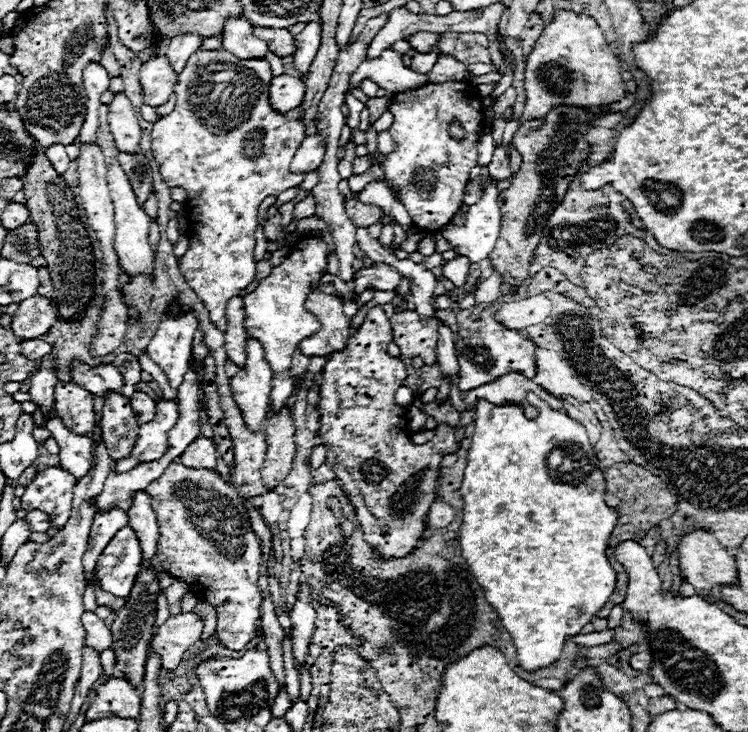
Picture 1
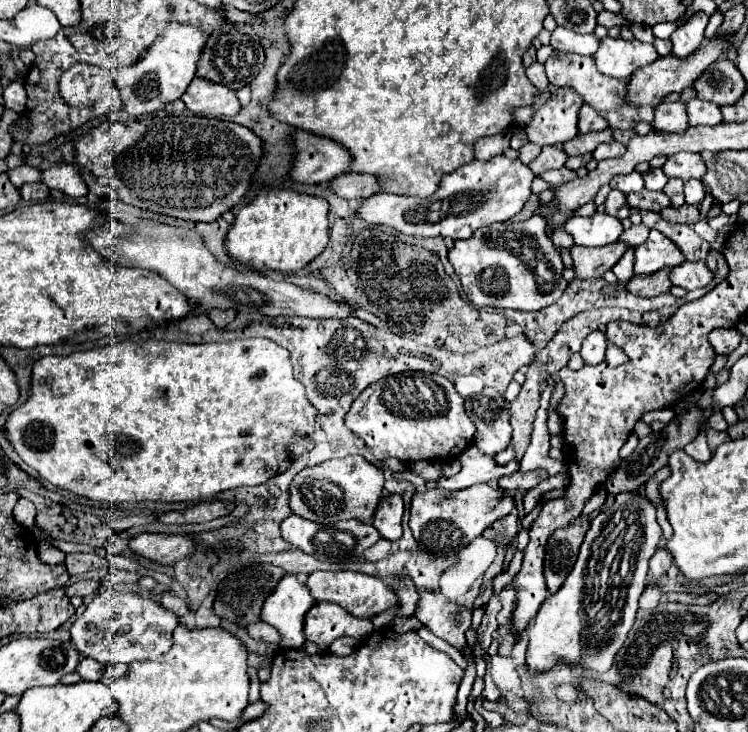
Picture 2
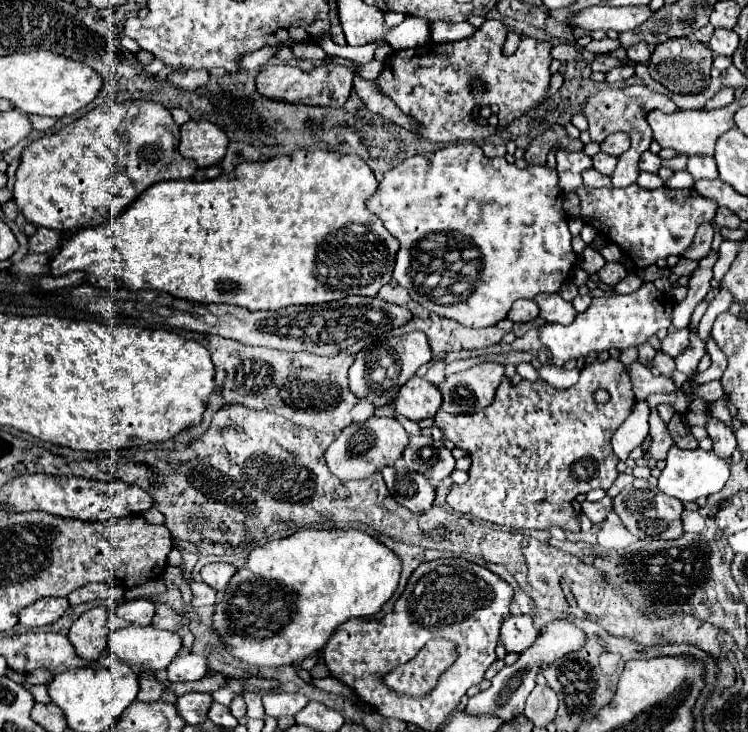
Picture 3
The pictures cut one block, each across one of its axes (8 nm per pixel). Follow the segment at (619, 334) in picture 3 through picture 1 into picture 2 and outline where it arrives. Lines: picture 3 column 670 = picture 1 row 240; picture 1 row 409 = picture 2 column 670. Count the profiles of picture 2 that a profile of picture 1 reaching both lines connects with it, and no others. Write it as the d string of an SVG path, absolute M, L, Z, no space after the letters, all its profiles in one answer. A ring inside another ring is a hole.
M684 262L670 272L670 282L684 290L704 288L712 280L712 272L706 268L706 262Z

